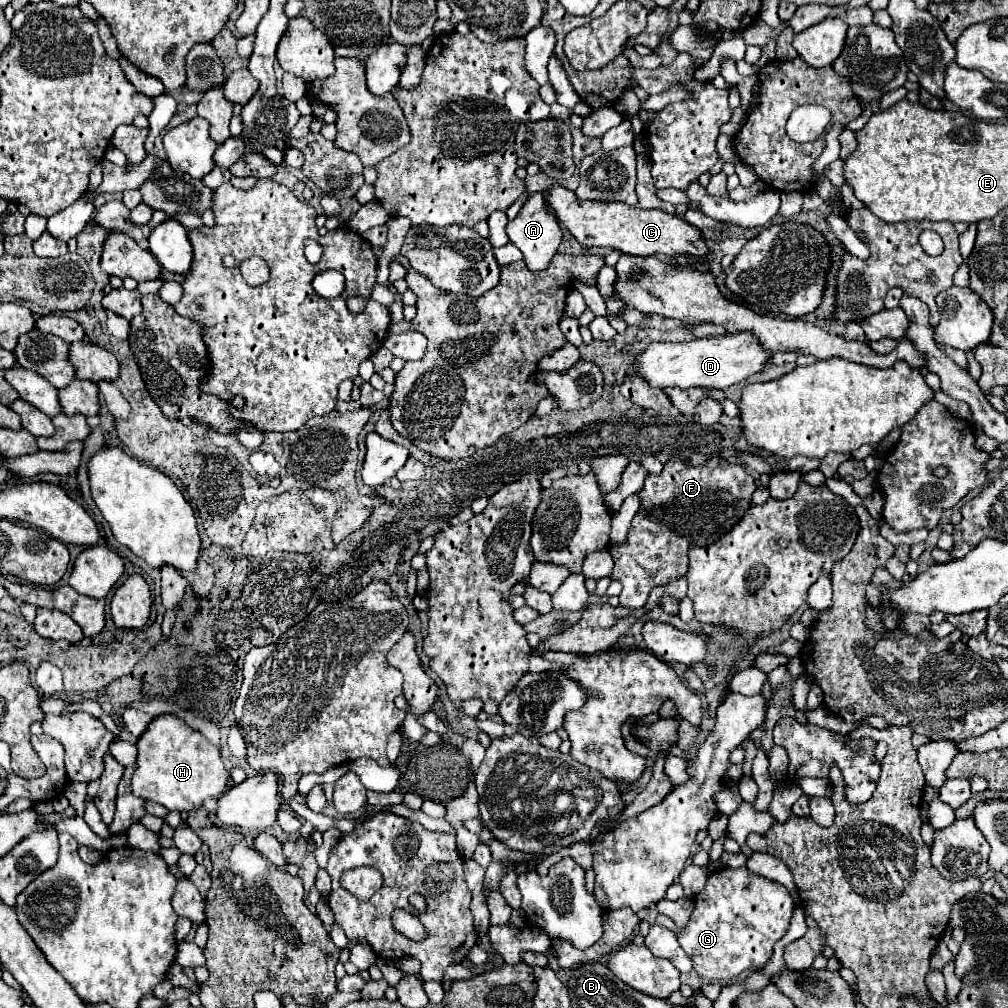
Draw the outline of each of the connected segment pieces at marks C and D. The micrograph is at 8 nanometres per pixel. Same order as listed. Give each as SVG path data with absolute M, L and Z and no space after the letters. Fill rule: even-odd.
M553 187L545 197L557 219L573 233L573 237L585 247L613 247L621 253L629 255L691 255L697 259L705 259L711 249L707 247L701 229L689 225L685 219L677 215L669 215L657 209L641 209L631 207L627 203L601 203L601 201L581 201L573 191L565 187Z
M727 333L705 339L695 339L689 343L651 343L643 353L637 355L639 365L637 375L645 377L651 387L707 387L707 389L727 389L747 377L765 369L771 359L771 351L765 351L759 339L751 333Z

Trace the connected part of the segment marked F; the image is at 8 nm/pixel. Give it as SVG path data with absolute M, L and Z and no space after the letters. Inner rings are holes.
M713 457L713 463L689 467L681 459L671 459L665 463L659 475L649 475L645 479L643 489L637 493L641 499L641 507L633 517L631 529L627 533L627 541L623 545L611 545L609 553L613 555L615 567L611 579L623 585L619 595L621 605L627 609L641 609L653 587L665 585L669 579L683 577L687 573L687 551L689 547L707 547L731 531L745 511L751 507L751 495L757 489L753 477L745 467L729 463L725 457Z

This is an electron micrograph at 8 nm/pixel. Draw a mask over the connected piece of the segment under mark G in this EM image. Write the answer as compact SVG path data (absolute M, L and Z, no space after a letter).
M723 867L709 873L705 889L699 891L693 901L695 907L691 919L681 931L677 931L677 939L685 953L693 959L693 969L707 979L733 979L747 969L763 967L773 955L773 945L785 935L793 915L793 899L787 889L765 877L749 873L747 867Z

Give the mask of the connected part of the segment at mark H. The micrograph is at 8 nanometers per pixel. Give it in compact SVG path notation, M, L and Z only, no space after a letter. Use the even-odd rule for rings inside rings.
M159 715L155 717L147 731L141 735L141 739L137 741L137 767L133 773L133 783L131 789L137 797L141 799L151 799L155 803L161 803L167 809L175 809L175 811L193 811L203 807L205 799L211 797L219 797L225 791L225 783L229 773L225 771L223 765L223 757L219 753L219 749L215 745L211 745L199 731L191 729L185 721L177 719L175 715Z

